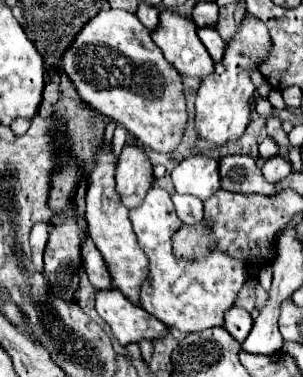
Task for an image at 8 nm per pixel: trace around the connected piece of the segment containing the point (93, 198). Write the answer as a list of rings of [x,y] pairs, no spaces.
[[[104,148],[96,156],[94,170],[90,174],[90,184],[86,192],[86,222],[88,222],[88,236],[94,240],[96,248],[100,250],[104,262],[108,264],[114,288],[120,290],[130,302],[140,304],[140,288],[148,278],[150,260],[140,250],[136,234],[128,220],[128,210],[124,206],[116,206],[116,190],[112,190],[112,178],[116,170],[116,158],[112,156],[110,148]]]

